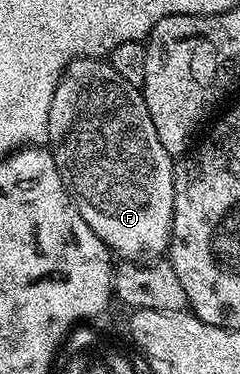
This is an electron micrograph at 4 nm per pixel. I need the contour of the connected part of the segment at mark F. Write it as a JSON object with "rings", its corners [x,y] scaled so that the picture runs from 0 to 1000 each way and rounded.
{"rings":[[[433,155],[300,158],[279,174],[229,238],[229,259],[213,259],[196,382],[329,580],[363,591],[379,623],[396,623],[492,695],[604,698],[700,674],[704,636],[721,631],[729,425],[679,398],[663,356],[646,334],[629,334],[629,302],[613,302],[600,251],[513,217]]]}

